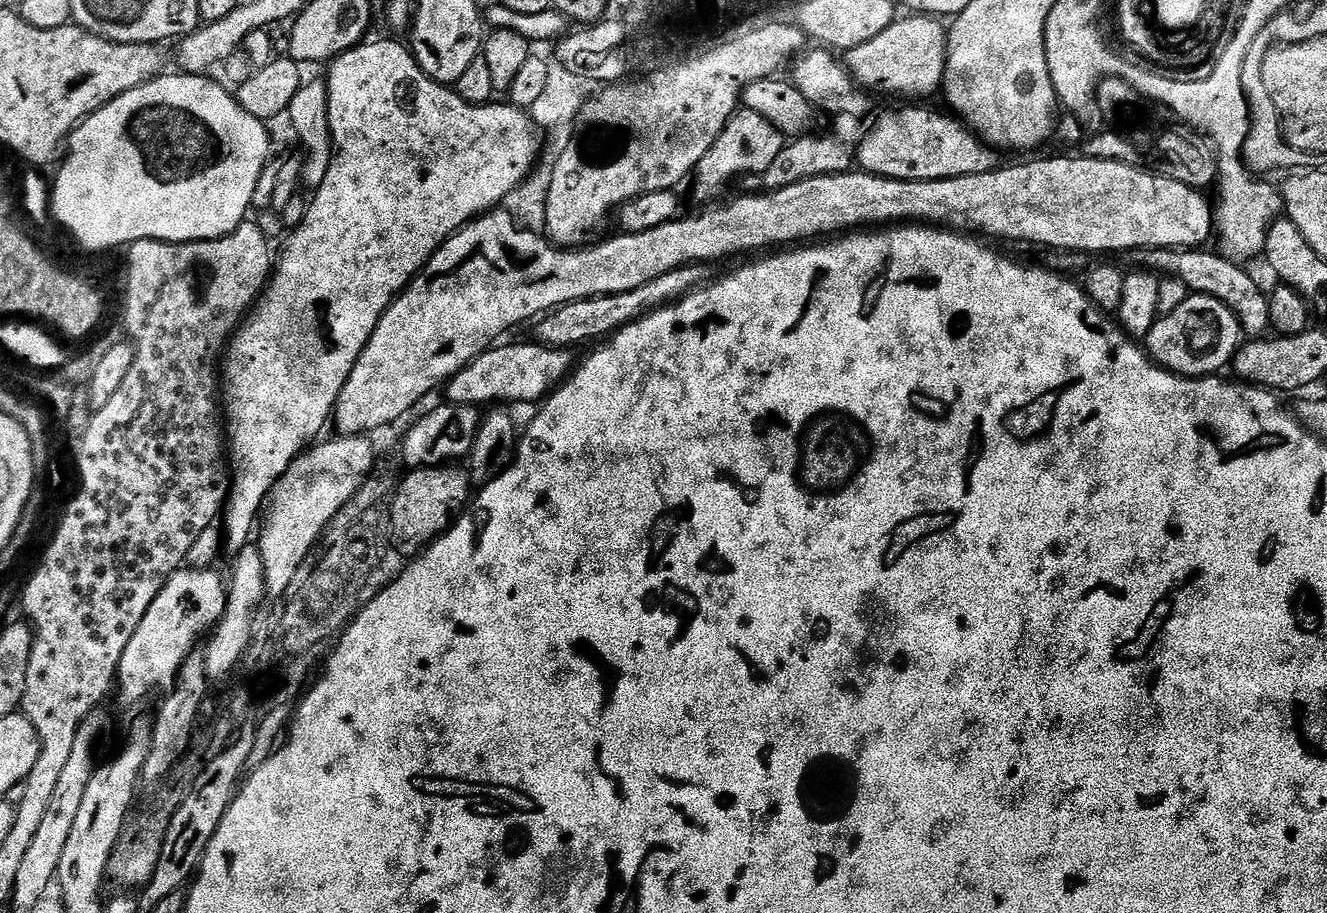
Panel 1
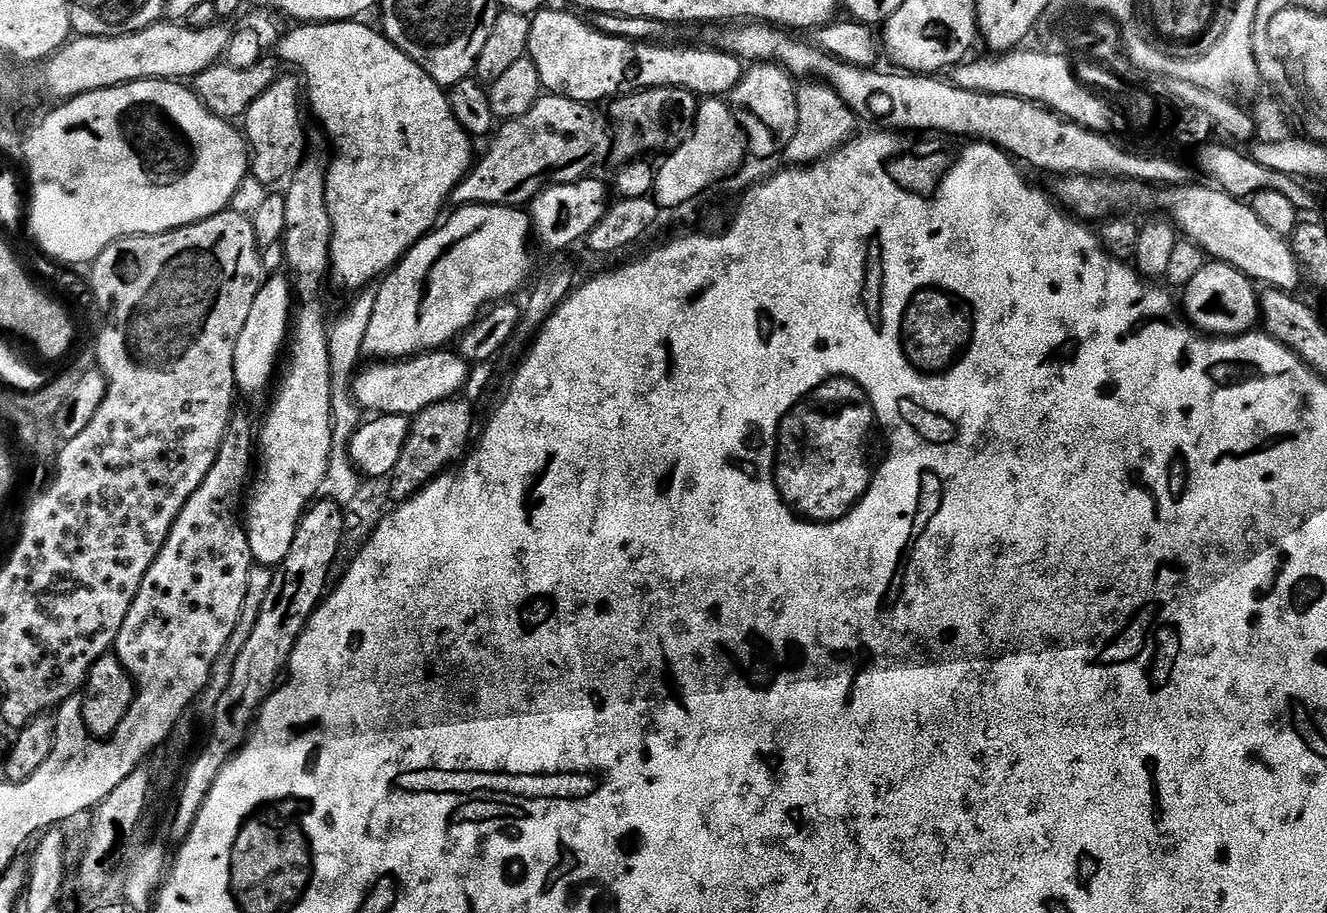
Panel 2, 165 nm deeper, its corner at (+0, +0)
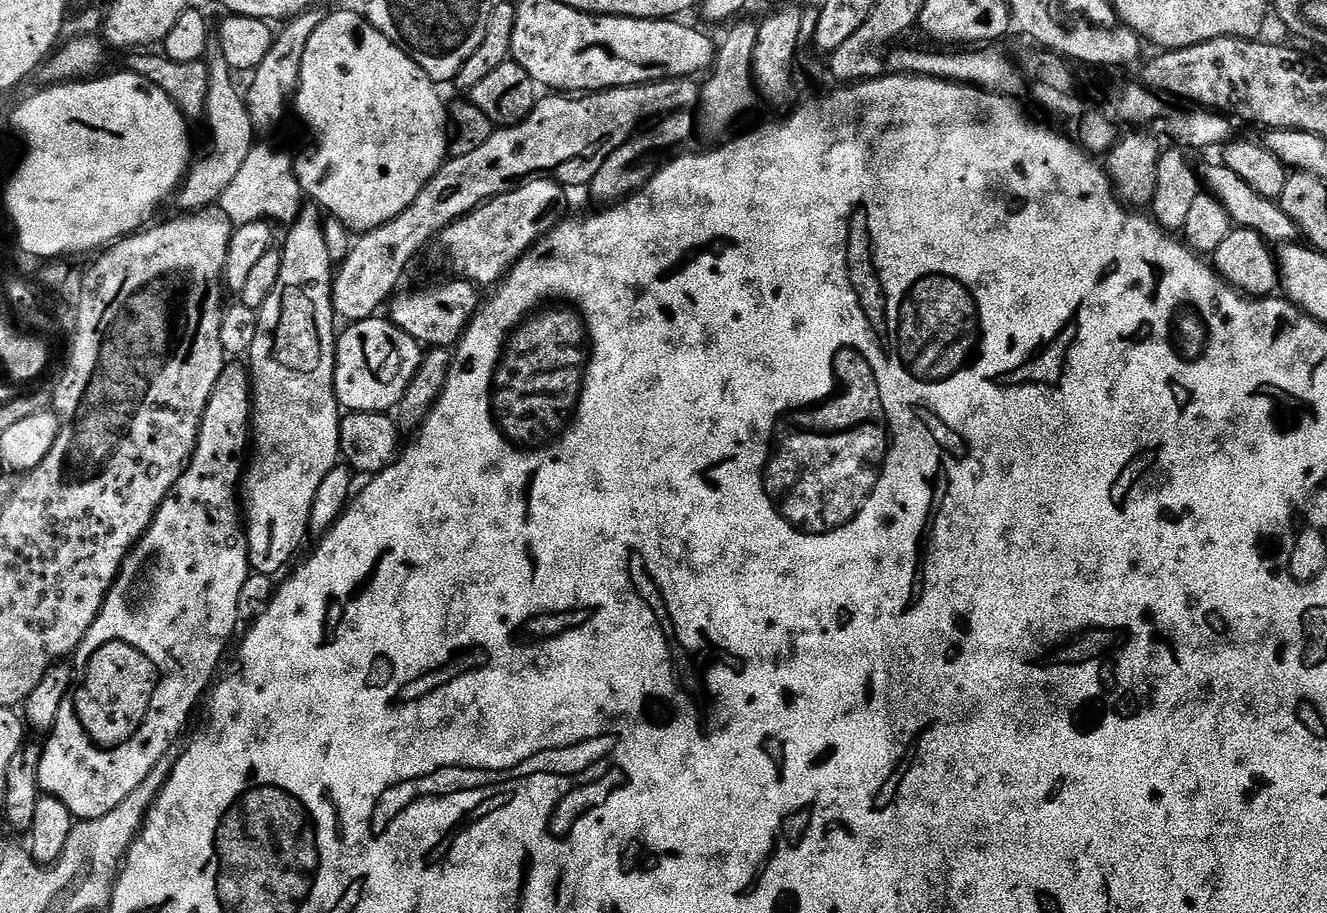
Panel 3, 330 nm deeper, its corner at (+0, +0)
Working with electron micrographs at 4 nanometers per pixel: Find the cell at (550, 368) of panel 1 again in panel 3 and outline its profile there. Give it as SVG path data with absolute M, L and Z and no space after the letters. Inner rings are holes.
M380 314L349 323L345 328L348 329L345 332L343 329L336 338L334 370L336 399L340 401L341 409L383 413L395 409L402 394L406 394L406 386L410 386L414 374L418 374L418 366L424 361L420 341Z

